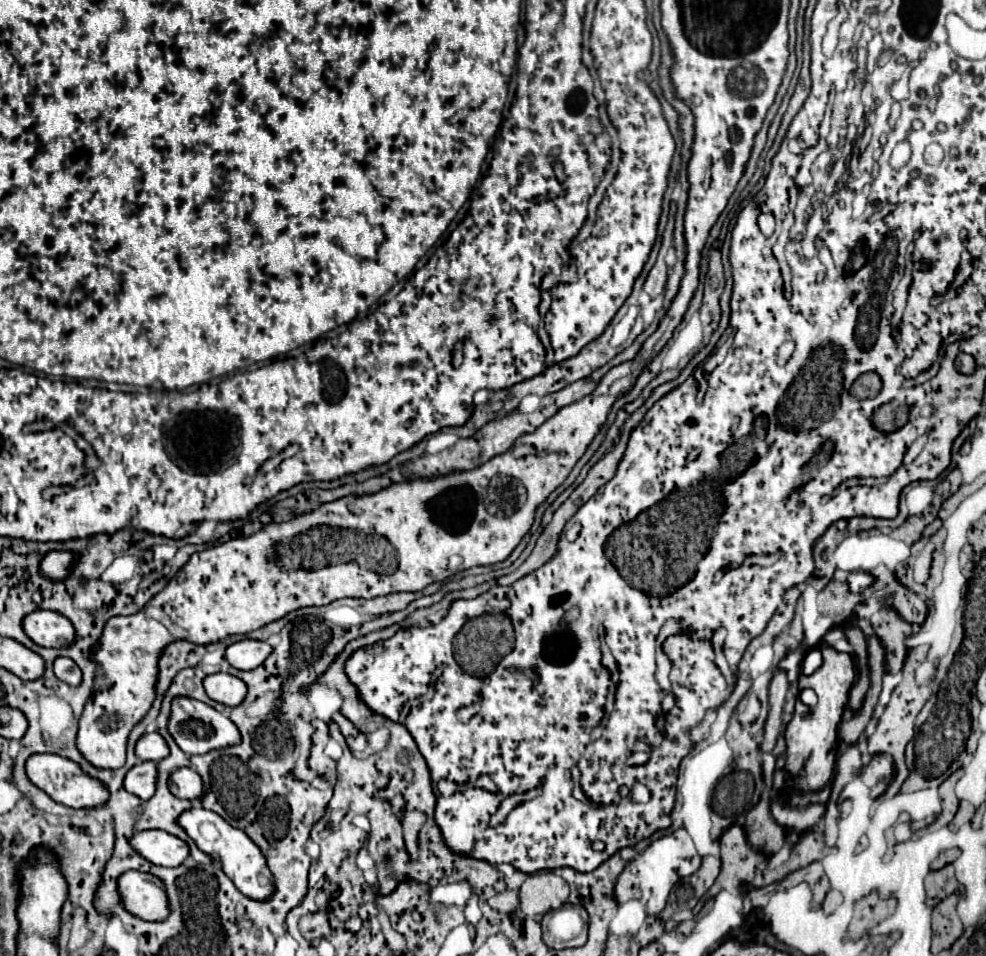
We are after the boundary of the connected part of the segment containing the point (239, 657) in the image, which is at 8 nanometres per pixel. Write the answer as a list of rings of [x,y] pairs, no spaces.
[[[241,640],[225,650],[225,660],[237,670],[253,670],[265,662],[271,646],[261,640]]]

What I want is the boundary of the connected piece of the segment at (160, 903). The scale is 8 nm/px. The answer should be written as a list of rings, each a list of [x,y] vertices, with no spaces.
[[[127,870],[117,878],[117,892],[121,906],[141,920],[163,920],[169,914],[165,886],[153,874]]]

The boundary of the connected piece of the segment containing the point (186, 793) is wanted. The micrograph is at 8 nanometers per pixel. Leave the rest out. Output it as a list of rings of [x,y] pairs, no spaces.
[[[177,768],[169,776],[169,790],[175,798],[199,800],[203,796],[203,782],[201,776],[193,768]]]

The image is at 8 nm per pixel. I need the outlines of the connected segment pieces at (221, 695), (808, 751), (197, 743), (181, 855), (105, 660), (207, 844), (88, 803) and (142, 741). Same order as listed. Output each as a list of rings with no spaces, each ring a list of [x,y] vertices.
[[[217,672],[217,674],[209,674],[203,680],[205,692],[211,700],[225,704],[225,706],[237,706],[243,702],[247,686],[245,682],[241,682],[239,678],[227,674],[227,672]]]
[[[821,646],[823,664],[811,676],[799,676],[799,690],[811,688],[819,696],[813,708],[797,702],[795,716],[787,724],[787,770],[791,772],[791,786],[801,790],[821,790],[833,776],[837,762],[837,742],[839,742],[839,724],[849,702],[849,692],[855,682],[855,662],[851,654],[837,652],[831,646]]]
[[[175,698],[171,702],[171,716],[167,722],[167,730],[173,736],[173,740],[177,742],[177,746],[187,756],[205,754],[209,750],[231,746],[231,744],[237,744],[241,740],[237,726],[229,718],[225,718],[223,714],[219,714],[211,706],[207,706],[199,700],[193,700],[193,698]]]
[[[163,830],[137,832],[129,838],[129,844],[137,854],[157,866],[179,866],[189,856],[189,846]]]
[[[133,614],[133,616],[117,616],[117,618],[109,618],[109,622],[105,624],[105,630],[101,632],[101,638],[99,638],[99,644],[97,644],[97,648],[93,648],[91,650],[91,660],[103,670],[103,676],[95,676],[95,682],[93,682],[93,696],[87,700],[87,704],[85,704],[85,708],[83,708],[83,714],[81,714],[81,718],[79,718],[79,732],[77,732],[77,750],[93,764],[93,766],[97,766],[97,768],[111,768],[111,770],[115,770],[115,768],[121,768],[123,764],[125,764],[125,750],[127,750],[127,736],[129,736],[129,732],[133,730],[133,726],[147,714],[147,710],[151,708],[151,704],[153,704],[153,698],[155,698],[155,682],[157,682],[157,658],[159,658],[159,654],[161,654],[161,650],[169,644],[169,642],[175,642],[177,640],[177,636],[173,634],[173,632],[169,632],[167,630],[167,626],[163,624],[163,622],[159,622],[159,620],[153,620],[153,618],[145,618],[145,614]]]
[[[199,804],[181,812],[177,818],[177,824],[189,834],[189,838],[193,838],[193,842],[197,844],[197,848],[201,852],[205,852],[213,860],[221,862],[223,872],[233,880],[233,884],[239,888],[239,892],[243,892],[245,896],[255,898],[255,900],[267,900],[273,894],[273,890],[275,890],[273,876],[265,864],[265,858],[263,858],[261,850],[249,840],[249,836],[243,830],[233,828],[219,814],[205,810]]]
[[[33,754],[33,756],[29,756],[27,762],[25,762],[25,772],[27,772],[27,778],[37,788],[47,792],[49,798],[53,798],[55,802],[59,802],[63,806],[91,808],[91,806],[105,804],[107,798],[109,798],[109,792],[101,782],[83,774],[81,768],[75,762],[71,762],[69,758],[63,758],[63,756],[57,756],[57,754]]]
[[[153,732],[153,734],[143,734],[143,736],[137,740],[135,756],[141,758],[141,760],[159,762],[159,760],[163,760],[167,754],[169,754],[169,748],[167,748],[165,740],[163,740],[157,732]]]

